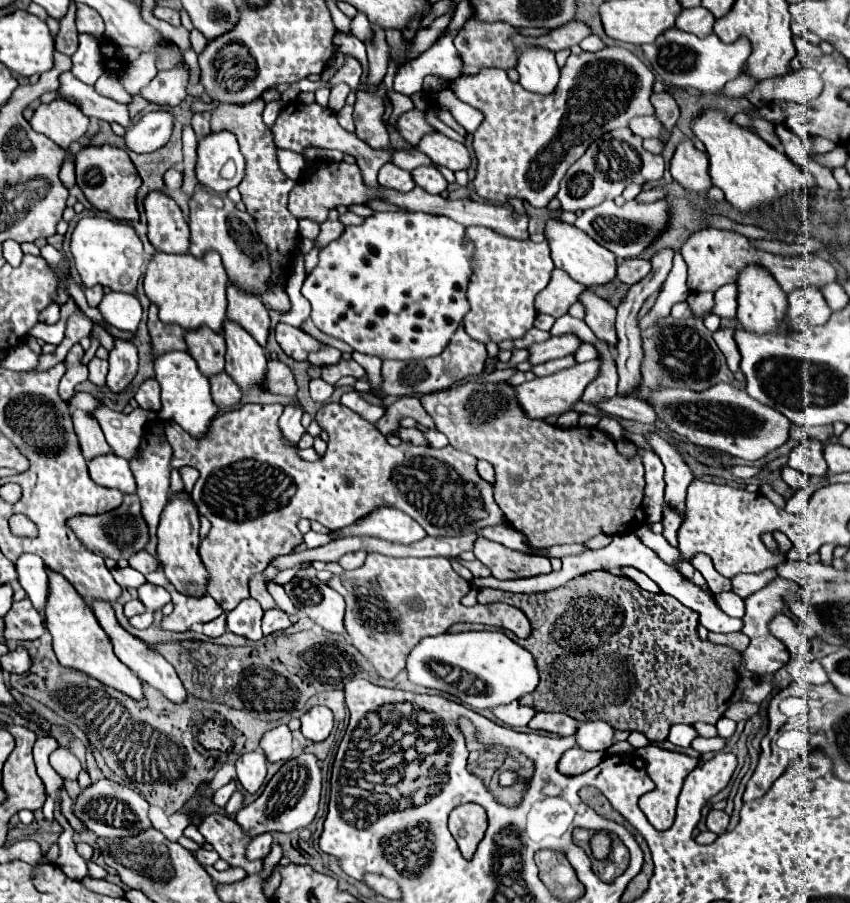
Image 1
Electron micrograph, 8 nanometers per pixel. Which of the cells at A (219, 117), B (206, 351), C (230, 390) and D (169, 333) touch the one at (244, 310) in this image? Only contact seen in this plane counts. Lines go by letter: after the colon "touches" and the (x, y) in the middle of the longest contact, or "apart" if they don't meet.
A: touches (263, 302)
B: apart
C: apart
D: apart

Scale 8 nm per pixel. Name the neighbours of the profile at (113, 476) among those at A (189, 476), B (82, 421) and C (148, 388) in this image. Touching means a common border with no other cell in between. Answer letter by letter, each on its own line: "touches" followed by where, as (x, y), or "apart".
A: apart
B: touches (99, 455)
C: apart

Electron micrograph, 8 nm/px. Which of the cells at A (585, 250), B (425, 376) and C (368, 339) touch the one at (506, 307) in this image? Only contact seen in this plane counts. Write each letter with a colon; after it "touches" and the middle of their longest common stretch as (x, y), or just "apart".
A: touches (550, 253)
B: touches (471, 336)
C: touches (470, 273)

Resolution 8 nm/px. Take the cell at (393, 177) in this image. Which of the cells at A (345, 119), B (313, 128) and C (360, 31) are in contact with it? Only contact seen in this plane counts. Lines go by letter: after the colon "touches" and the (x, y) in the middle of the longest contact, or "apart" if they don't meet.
A: apart
B: touches (379, 171)
C: apart

